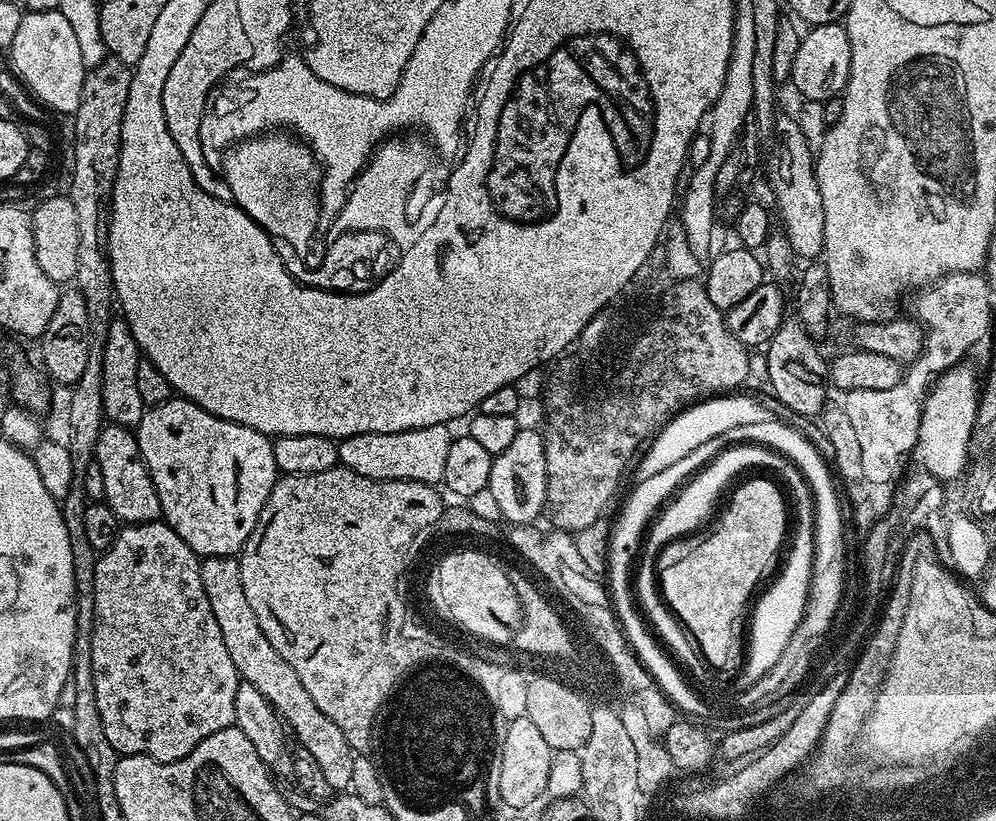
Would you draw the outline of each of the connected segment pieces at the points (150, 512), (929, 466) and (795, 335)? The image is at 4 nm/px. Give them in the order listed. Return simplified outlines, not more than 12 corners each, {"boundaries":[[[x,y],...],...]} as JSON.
{"boundaries":[[[105,423],[94,461],[103,503],[130,525],[162,502],[133,429]],[[959,364],[925,396],[914,457],[942,482],[969,461],[978,376]],[[786,318],[766,345],[777,402],[796,418],[830,400],[830,364]]]}

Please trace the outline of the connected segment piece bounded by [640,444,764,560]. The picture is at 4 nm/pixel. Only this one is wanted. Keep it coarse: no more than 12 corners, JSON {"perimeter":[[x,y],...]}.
{"perimeter":[[733,445],[691,477],[651,523],[641,553],[695,533],[730,480],[749,471]]}

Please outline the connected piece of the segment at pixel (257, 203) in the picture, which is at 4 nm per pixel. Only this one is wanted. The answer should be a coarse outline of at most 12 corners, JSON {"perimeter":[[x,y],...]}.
{"perimeter":[[284,130],[225,153],[231,203],[296,252],[320,223],[322,169]]}

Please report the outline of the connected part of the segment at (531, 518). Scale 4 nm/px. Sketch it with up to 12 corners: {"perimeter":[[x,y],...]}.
{"perimeter":[[527,426],[492,457],[501,517],[532,524],[545,511],[544,437]]}

